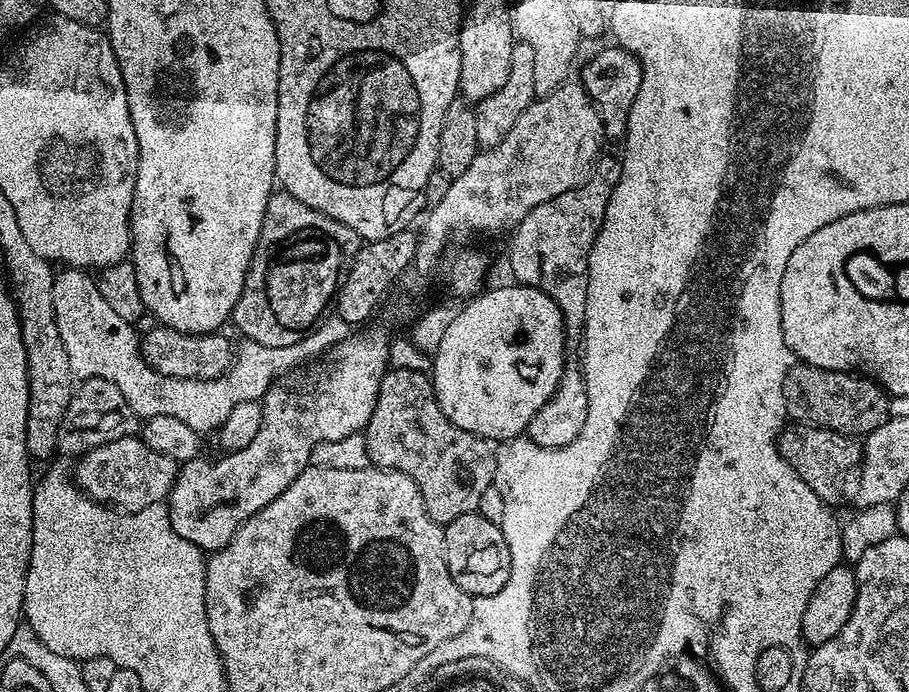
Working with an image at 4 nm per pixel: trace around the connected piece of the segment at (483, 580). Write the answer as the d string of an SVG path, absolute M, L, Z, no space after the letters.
M478 510L461 514L444 525L444 541L450 578L458 582L467 596L498 594L498 590L506 586L506 578L510 578L510 550L499 524L490 522L490 518L482 518Z

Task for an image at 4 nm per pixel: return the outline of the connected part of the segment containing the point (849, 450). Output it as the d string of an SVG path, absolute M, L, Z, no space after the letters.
M785 423L780 430L778 447L782 458L790 462L790 466L822 498L825 504L835 505L835 500L842 496L849 469L860 463L862 444L859 439L835 432L829 428L819 428L813 424Z

